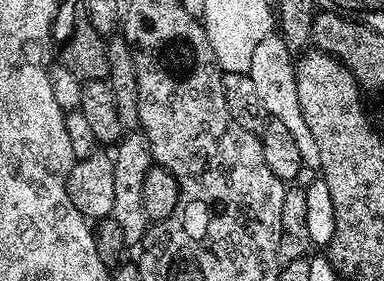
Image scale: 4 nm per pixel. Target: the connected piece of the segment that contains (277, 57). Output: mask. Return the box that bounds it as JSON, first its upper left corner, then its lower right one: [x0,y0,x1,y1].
[248,31,320,171]

